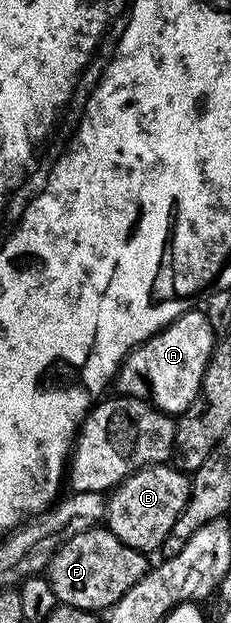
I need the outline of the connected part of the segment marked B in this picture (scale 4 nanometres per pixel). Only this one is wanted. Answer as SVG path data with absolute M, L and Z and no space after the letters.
M172 464L146 466L114 488L105 503L105 523L124 544L144 553L159 551L188 506L192 479Z

